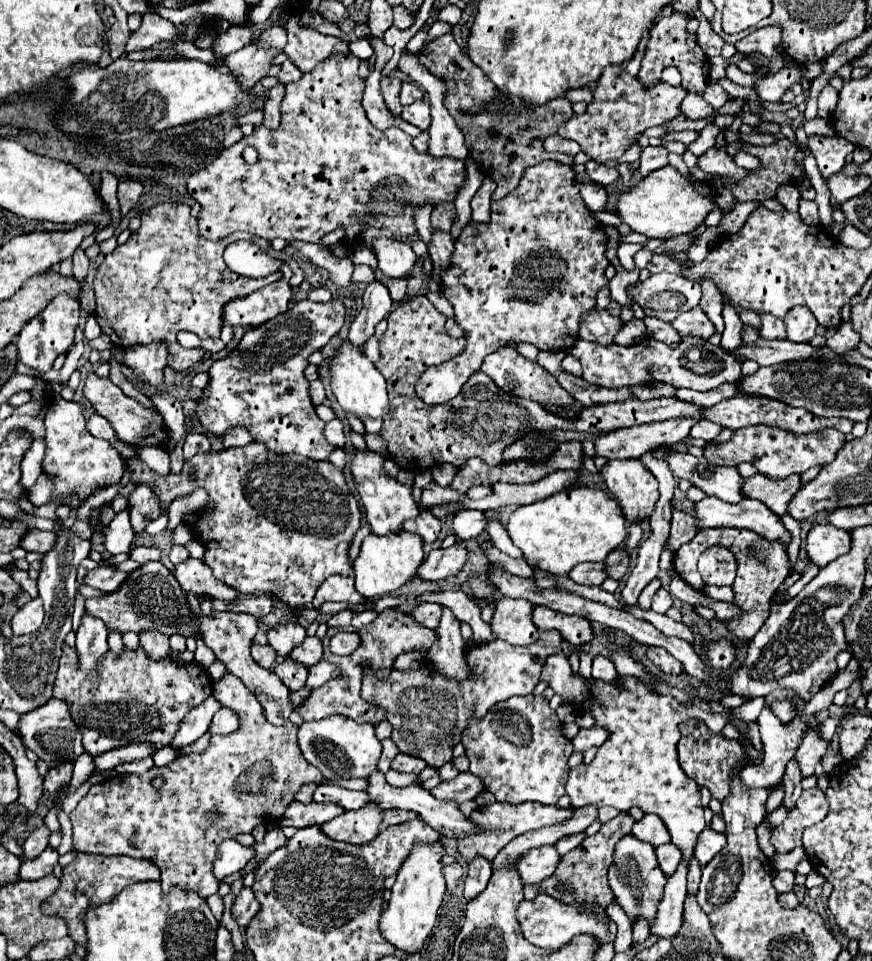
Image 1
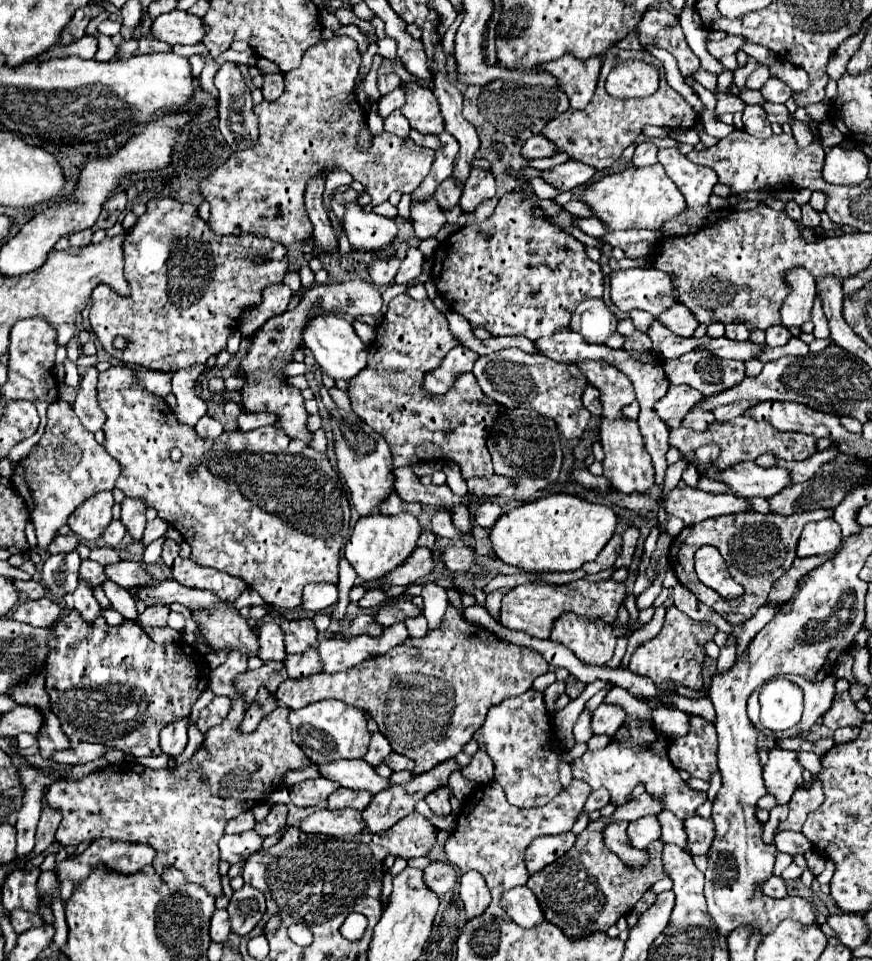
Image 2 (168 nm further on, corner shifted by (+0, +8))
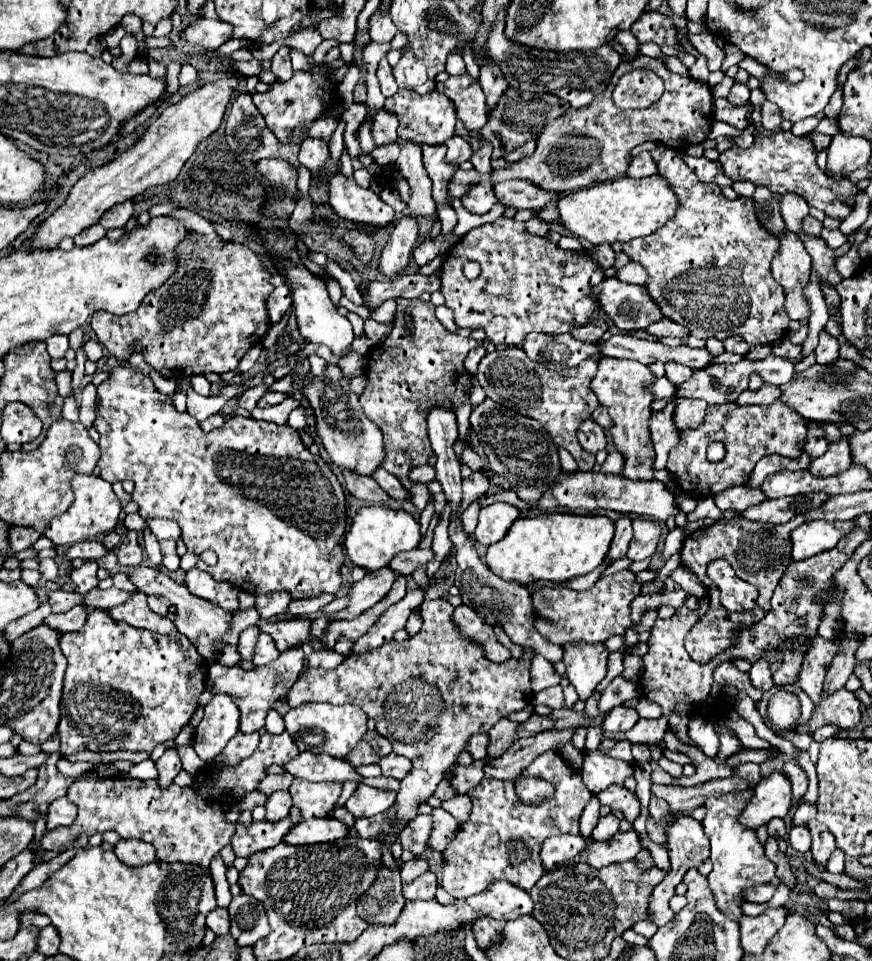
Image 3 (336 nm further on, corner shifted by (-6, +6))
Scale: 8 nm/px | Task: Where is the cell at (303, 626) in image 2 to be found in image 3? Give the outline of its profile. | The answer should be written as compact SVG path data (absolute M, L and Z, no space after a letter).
M309 619L269 621L269 623L261 623L259 629L267 631L275 639L279 651L289 651L289 649L295 649L295 647L303 647L305 643L313 641Z

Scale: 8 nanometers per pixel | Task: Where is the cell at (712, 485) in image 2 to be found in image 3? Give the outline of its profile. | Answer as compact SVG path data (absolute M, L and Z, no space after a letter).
M735 485L735 487L729 487L729 489L713 495L713 501L721 511L727 511L727 509L745 511L747 507L761 503L763 499L767 499L767 497L761 493L761 489L755 489L749 485Z

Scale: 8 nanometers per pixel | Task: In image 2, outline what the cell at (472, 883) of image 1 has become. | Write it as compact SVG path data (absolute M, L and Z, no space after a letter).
M469 871L469 873L461 875L459 895L461 895L465 913L469 919L481 915L489 907L489 901L491 901L491 893L489 893L481 873L477 873L477 871Z

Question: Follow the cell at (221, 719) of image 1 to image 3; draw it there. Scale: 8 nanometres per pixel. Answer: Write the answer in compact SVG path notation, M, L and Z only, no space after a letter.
M215 695L205 705L205 715L193 737L193 749L199 759L209 763L223 753L229 739L239 733L239 717L239 707L231 695Z

